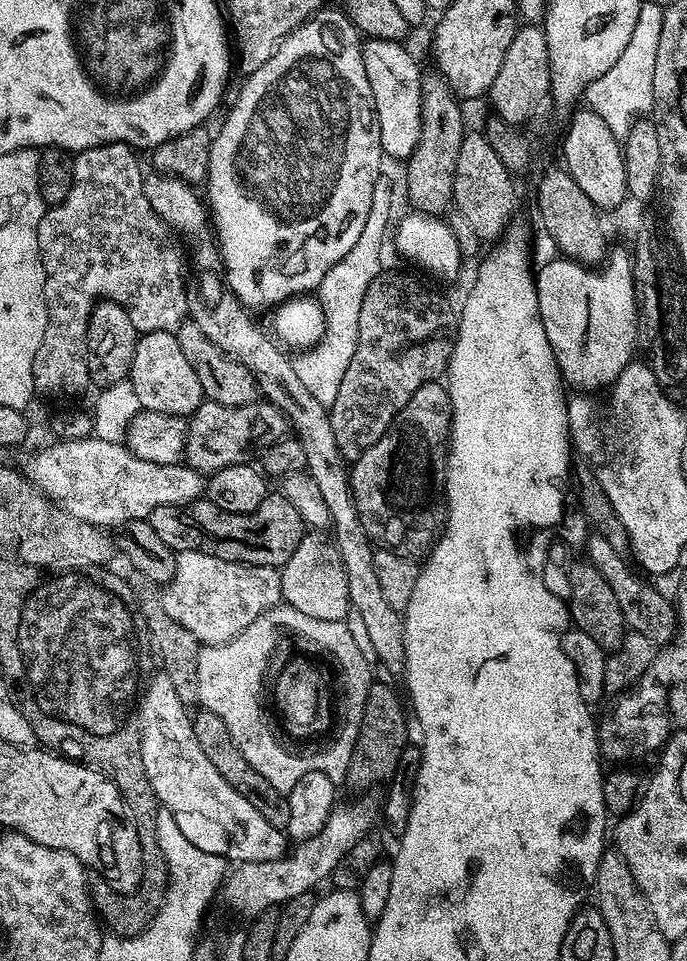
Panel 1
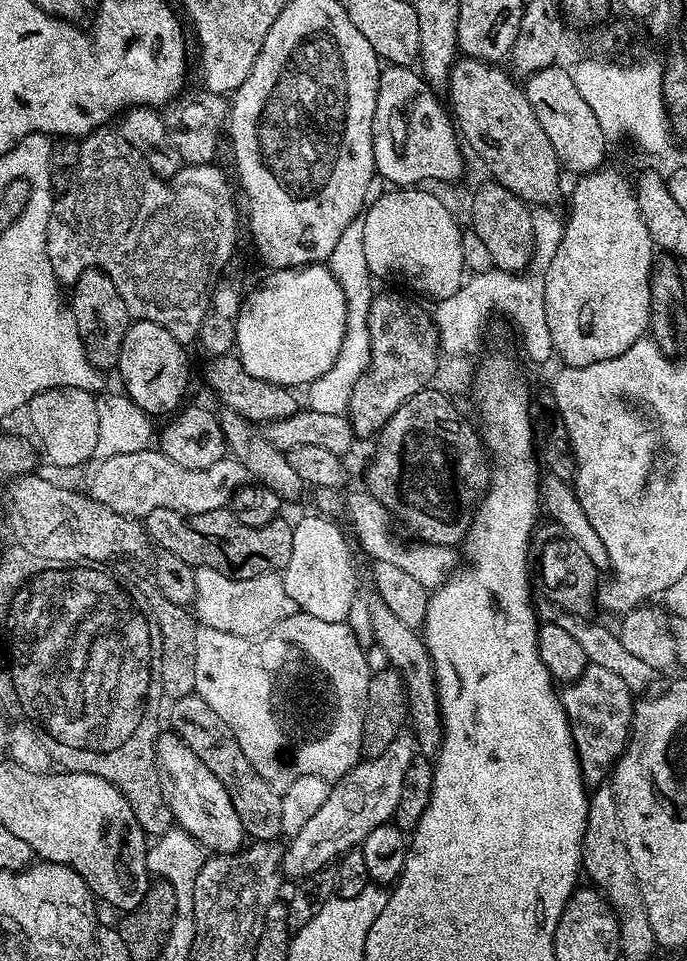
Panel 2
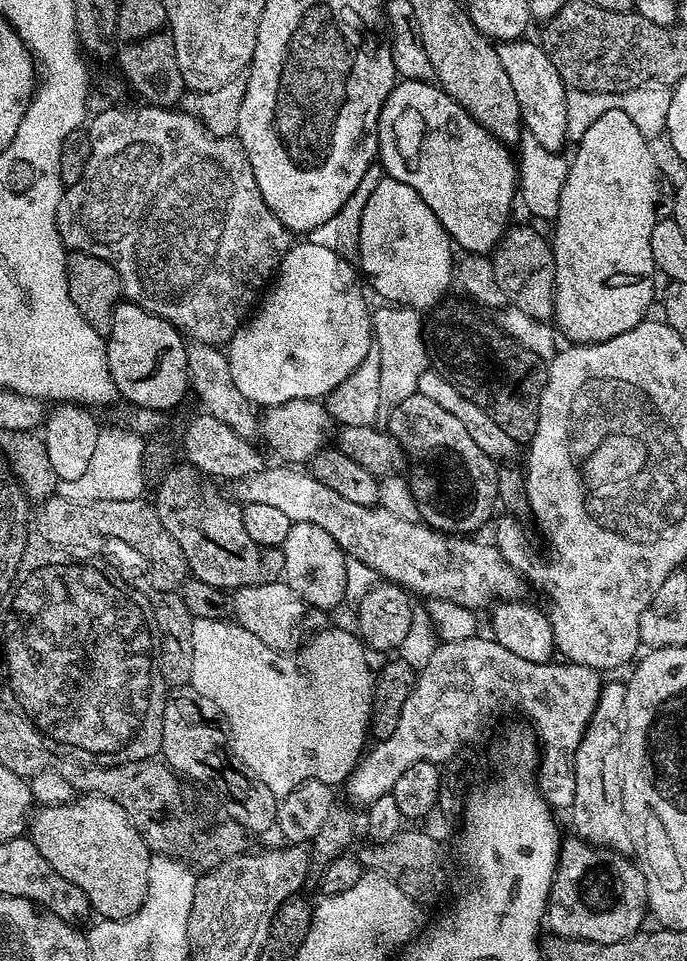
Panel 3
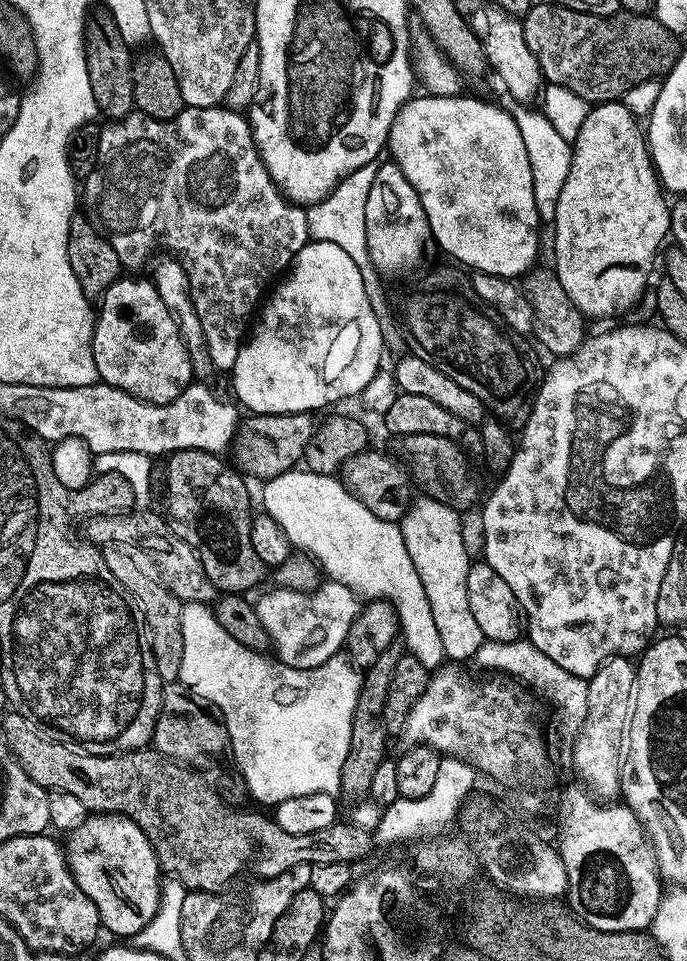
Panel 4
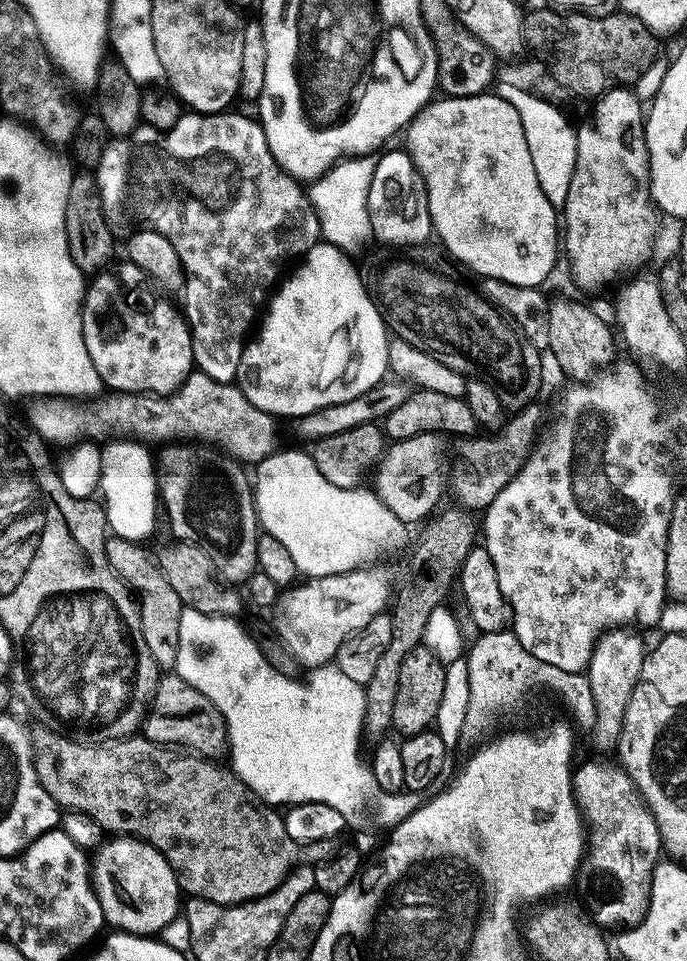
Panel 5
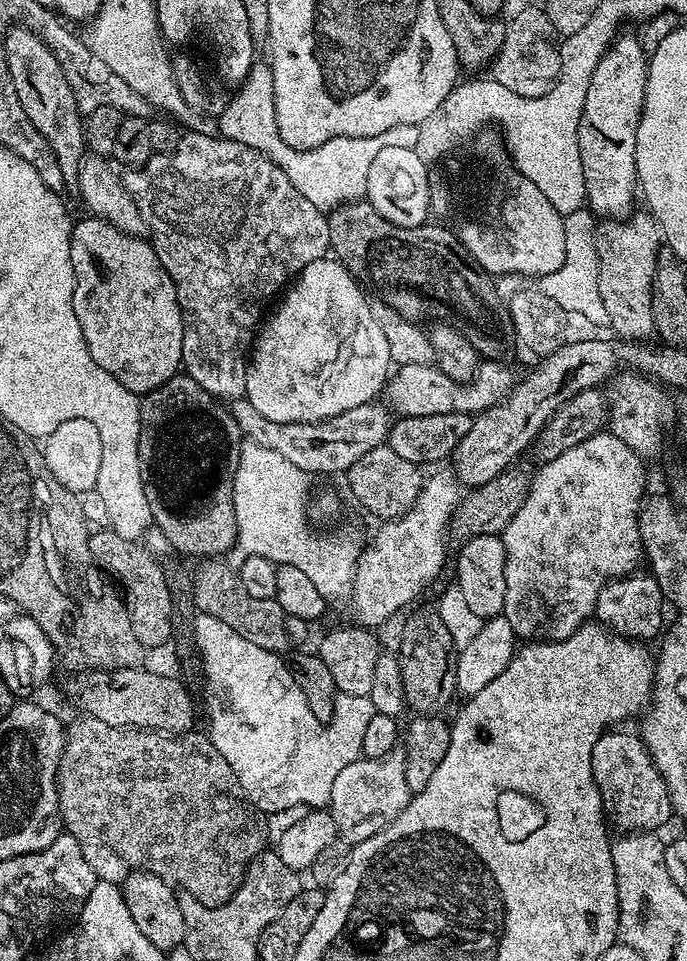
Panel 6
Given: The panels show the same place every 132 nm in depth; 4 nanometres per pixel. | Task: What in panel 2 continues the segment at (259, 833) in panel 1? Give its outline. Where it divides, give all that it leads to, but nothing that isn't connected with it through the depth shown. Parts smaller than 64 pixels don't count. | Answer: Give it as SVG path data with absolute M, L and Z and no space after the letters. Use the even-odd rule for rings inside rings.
M164 730L159 733L156 763L160 766L164 798L172 811L173 821L201 849L212 854L227 854L245 847L246 833L238 818L238 810L234 810L234 802L230 802L230 794L226 794L222 782L206 770L206 762L202 762L202 758L198 758L198 754L194 754L194 750L190 750L190 746L186 746L175 732Z

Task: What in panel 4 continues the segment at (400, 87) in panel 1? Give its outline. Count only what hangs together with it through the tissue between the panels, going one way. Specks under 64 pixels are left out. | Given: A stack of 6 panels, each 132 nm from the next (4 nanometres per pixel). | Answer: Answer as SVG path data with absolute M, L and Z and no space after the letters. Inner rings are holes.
M467 94L423 95L413 95L398 110L388 131L386 148L389 153L392 151L391 159L406 174L426 210L431 239L465 269L509 278L523 277L537 263L542 221L534 202L530 157L526 155L526 142L522 142L518 122L495 103L487 104Z

